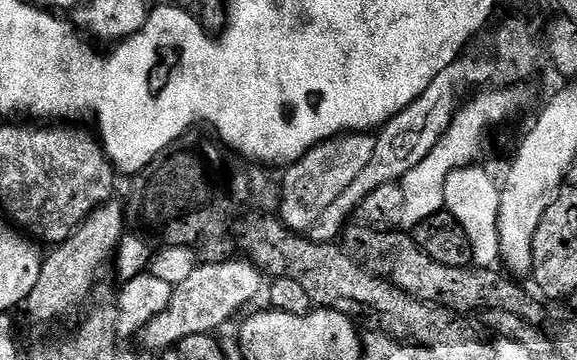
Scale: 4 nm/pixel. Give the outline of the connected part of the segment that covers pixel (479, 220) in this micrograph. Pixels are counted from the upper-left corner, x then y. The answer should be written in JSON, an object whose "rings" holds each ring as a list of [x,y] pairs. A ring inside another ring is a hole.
{"rings":[[[481,165],[459,167],[447,177],[444,210],[455,217],[461,234],[469,243],[473,263],[479,267],[492,268],[500,260],[499,205],[501,189],[498,180],[493,180]]]}

